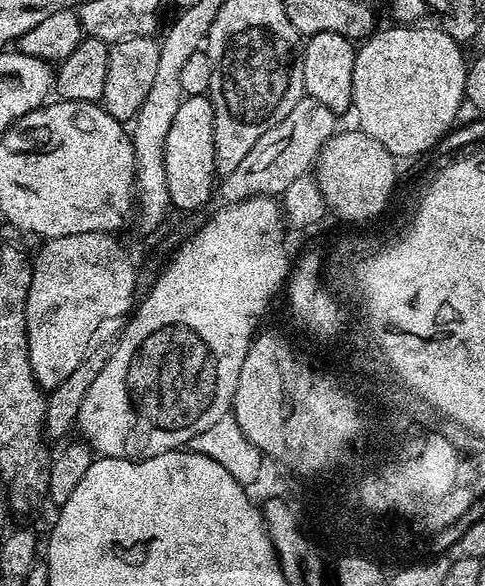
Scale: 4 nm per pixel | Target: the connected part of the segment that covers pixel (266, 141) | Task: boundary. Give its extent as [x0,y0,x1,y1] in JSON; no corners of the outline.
[219,96,338,205]

